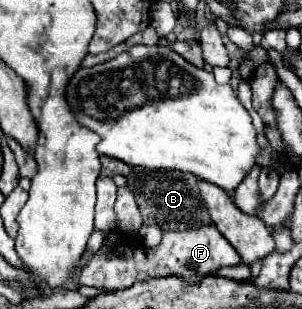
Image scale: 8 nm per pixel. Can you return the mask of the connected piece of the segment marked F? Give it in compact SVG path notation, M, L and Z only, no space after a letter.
M111 178L97 180L97 204L95 204L95 228L105 232L105 244L111 248L109 254L95 254L87 266L81 270L79 284L93 286L99 290L121 290L123 286L131 286L141 280L161 278L161 276L183 276L191 284L199 282L203 276L213 274L219 266L239 266L241 258L233 252L231 244L217 232L215 224L203 224L199 228L191 228L185 232L165 232L163 240L155 248L145 248L139 238L125 238L117 232L115 224L115 192L117 186Z

